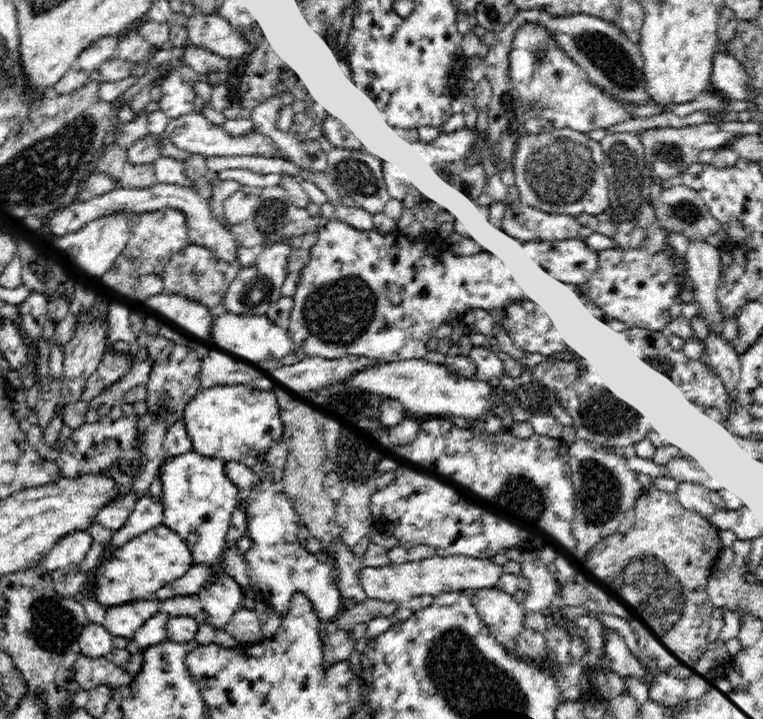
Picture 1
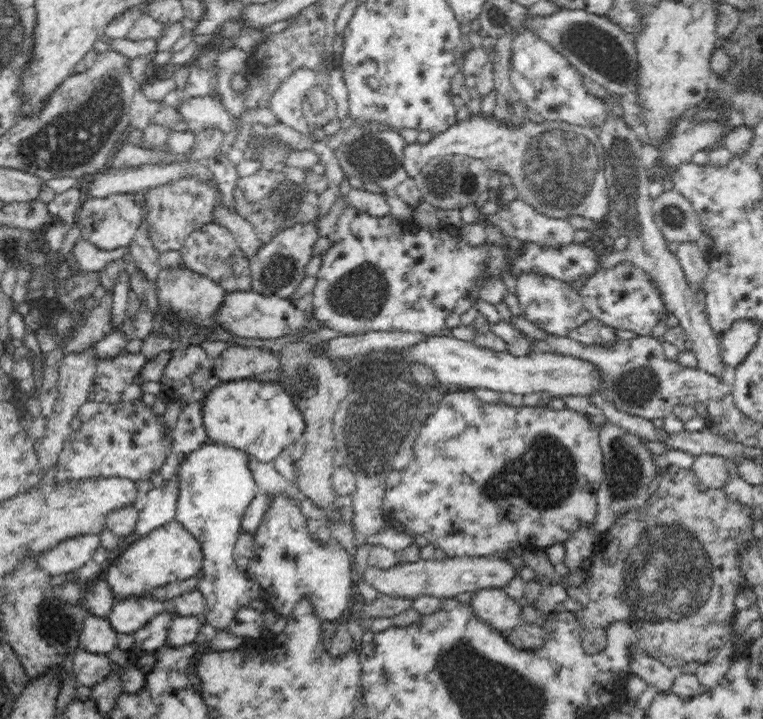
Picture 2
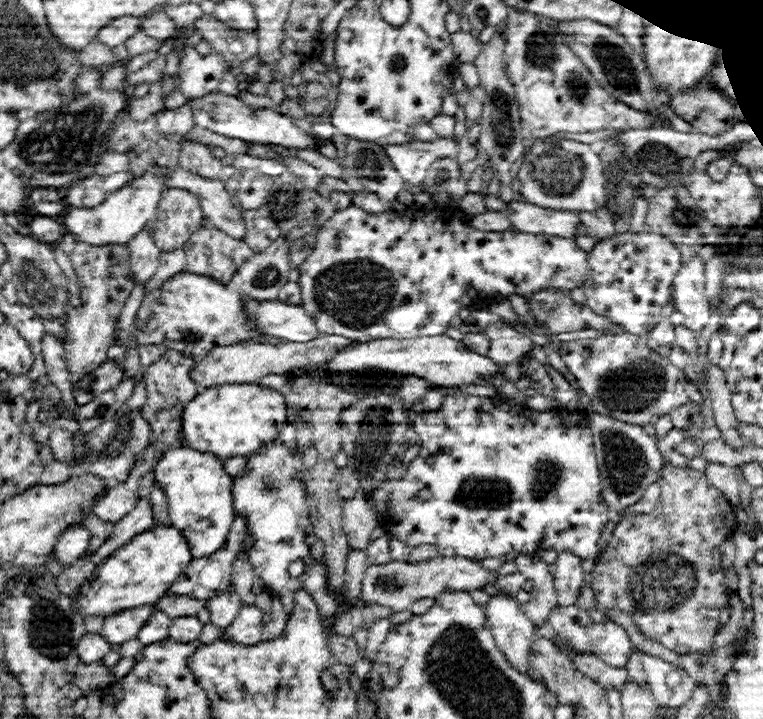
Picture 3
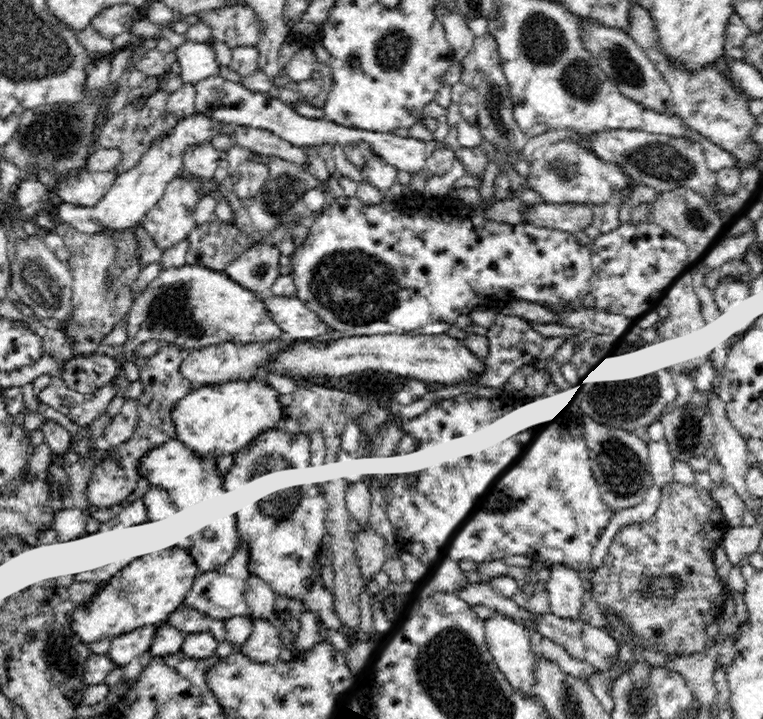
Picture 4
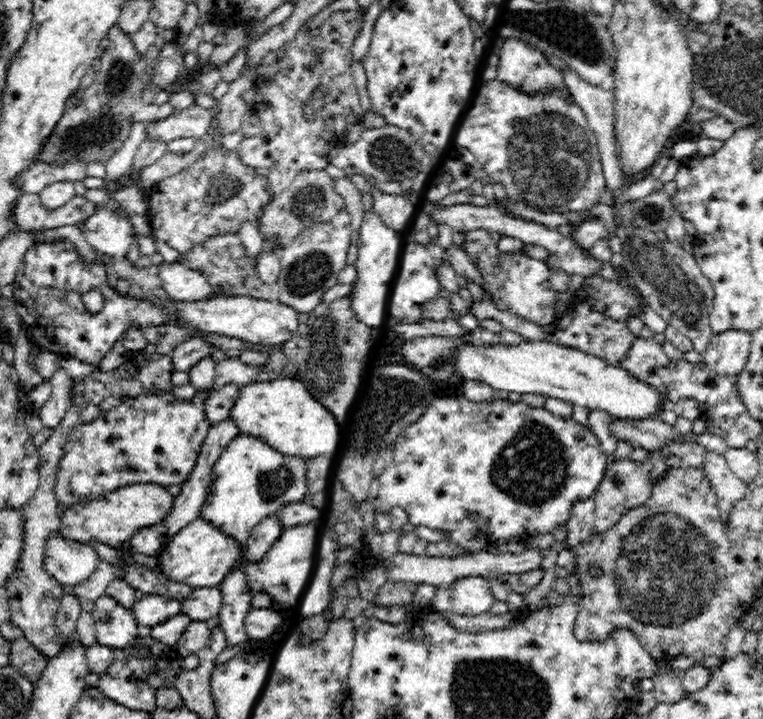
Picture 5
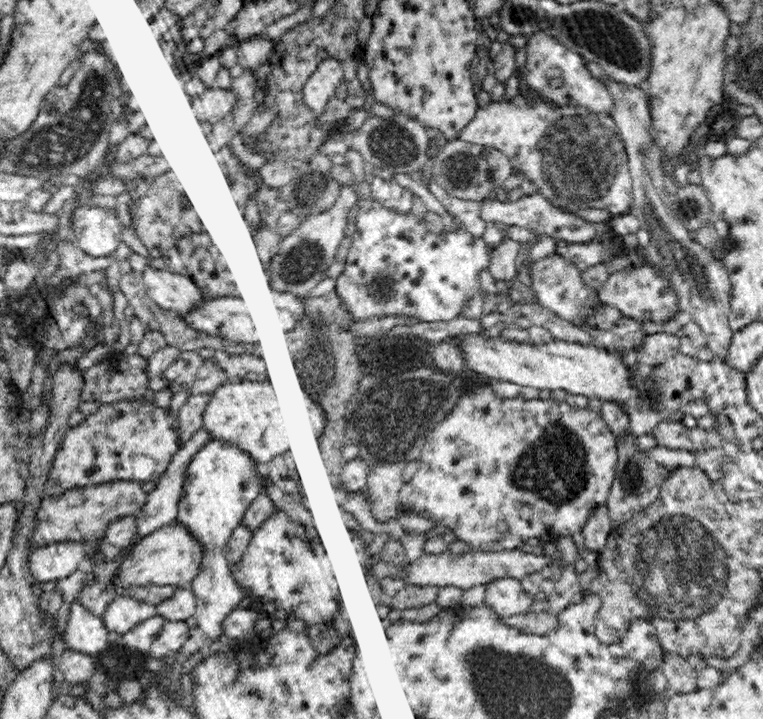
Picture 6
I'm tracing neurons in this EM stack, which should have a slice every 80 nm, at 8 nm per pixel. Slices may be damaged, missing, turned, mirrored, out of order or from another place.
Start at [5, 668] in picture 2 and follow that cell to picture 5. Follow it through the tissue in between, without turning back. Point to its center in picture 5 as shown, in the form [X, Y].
[27, 661]

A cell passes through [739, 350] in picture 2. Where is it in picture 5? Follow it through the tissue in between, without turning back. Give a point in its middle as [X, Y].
[729, 350]

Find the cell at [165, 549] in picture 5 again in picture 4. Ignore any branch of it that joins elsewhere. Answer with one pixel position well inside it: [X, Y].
[144, 593]

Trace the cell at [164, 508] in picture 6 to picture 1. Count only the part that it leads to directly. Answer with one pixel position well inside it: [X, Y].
[149, 513]

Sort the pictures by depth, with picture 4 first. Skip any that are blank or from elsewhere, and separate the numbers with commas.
4, 3, 1, 2, 6, 5

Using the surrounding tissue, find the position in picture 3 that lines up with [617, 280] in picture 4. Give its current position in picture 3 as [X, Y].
[610, 280]

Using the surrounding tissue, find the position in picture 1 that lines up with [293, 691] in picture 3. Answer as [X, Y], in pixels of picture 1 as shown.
[289, 692]

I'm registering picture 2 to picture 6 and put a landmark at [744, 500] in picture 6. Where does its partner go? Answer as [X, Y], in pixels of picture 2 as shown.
[738, 503]

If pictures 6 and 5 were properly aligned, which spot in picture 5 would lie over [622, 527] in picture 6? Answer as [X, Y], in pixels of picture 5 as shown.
[605, 529]

